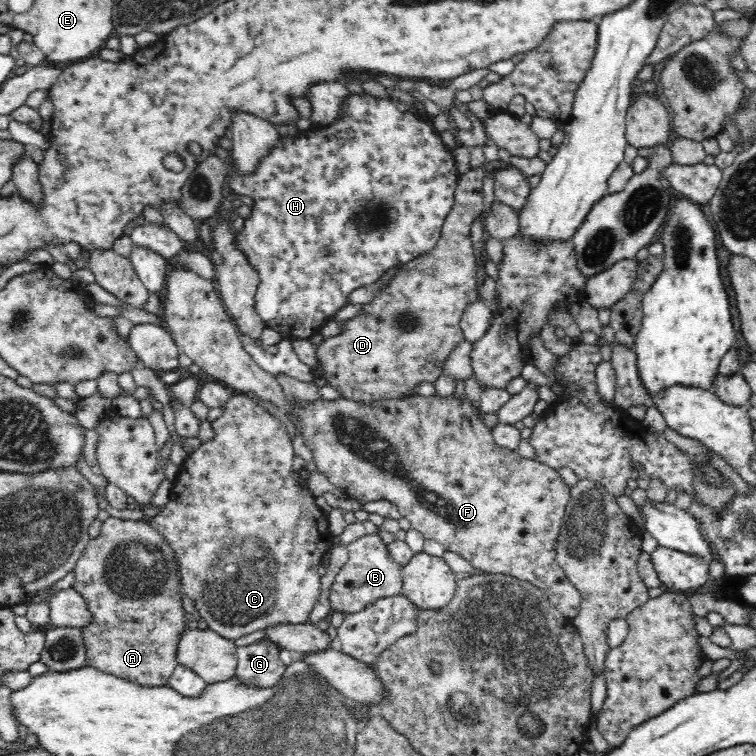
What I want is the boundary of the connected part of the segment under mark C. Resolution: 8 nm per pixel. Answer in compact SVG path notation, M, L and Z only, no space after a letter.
M231 394L224 404L223 414L211 422L215 435L211 441L201 443L199 448L190 453L181 465L176 478L172 481L169 502L154 517L147 520L148 524L160 532L176 554L179 564L181 590L183 594L194 600L196 616L207 622L210 630L230 640L238 640L246 634L256 630L274 626L274 624L302 624L308 622L309 614L315 608L321 594L321 577L318 567L323 565L324 559L333 546L334 535L329 533L327 508L322 502L316 501L310 489L300 486L293 477L292 461L295 456L293 442L288 435L286 425L276 416L270 414L249 395Z

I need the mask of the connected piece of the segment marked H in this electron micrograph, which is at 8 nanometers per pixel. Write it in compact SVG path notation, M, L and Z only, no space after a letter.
M350 96L350 102L344 106L344 116L336 120L336 124L324 130L302 132L298 138L286 137L278 140L278 144L264 156L256 168L256 173L251 176L240 177L235 170L235 164L228 160L229 175L226 182L227 192L233 195L251 196L253 205L251 215L244 220L244 226L237 232L234 245L246 255L248 263L260 273L260 284L255 294L255 309L264 325L272 330L282 332L286 340L309 339L319 333L320 328L337 316L338 310L348 304L348 296L356 288L368 287L384 276L390 268L404 264L418 258L421 254L430 252L438 242L446 216L454 204L455 190L458 188L460 172L457 169L451 150L444 147L440 133L433 127L432 117L415 116L399 100L378 100L374 96Z

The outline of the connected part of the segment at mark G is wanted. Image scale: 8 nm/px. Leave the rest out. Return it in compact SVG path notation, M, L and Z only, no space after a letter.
M266 638L237 648L236 679L250 687L270 688L284 675L281 649Z

